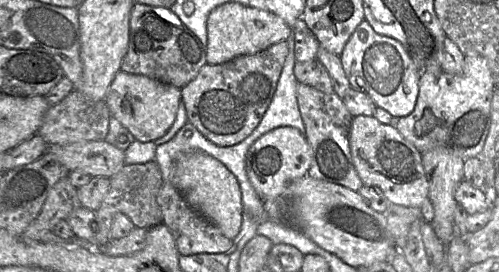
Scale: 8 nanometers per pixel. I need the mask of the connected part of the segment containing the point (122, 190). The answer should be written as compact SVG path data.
M155 160L144 164L124 165L118 173L110 177L108 193L95 212L98 226L95 249L105 247L111 240L111 224L117 213L125 214L137 228L149 230L163 224L163 214L157 203L157 194L162 185L162 174Z

